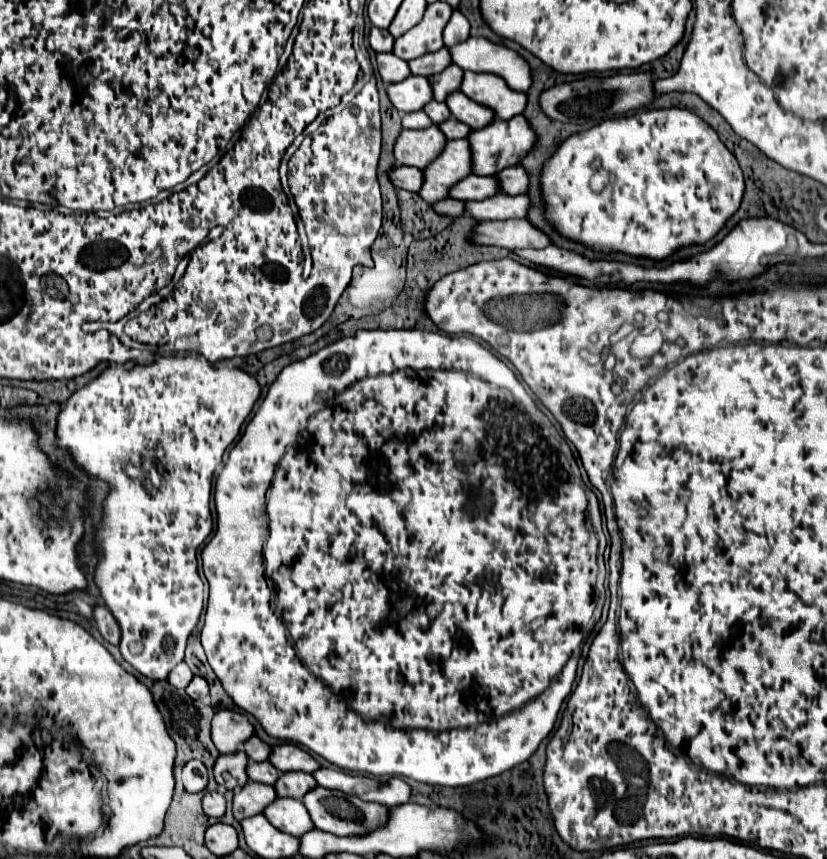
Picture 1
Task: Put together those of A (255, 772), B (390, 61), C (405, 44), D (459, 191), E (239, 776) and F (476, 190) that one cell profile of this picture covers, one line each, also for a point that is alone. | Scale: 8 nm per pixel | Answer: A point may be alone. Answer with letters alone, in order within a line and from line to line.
A
B
C
D F
E

